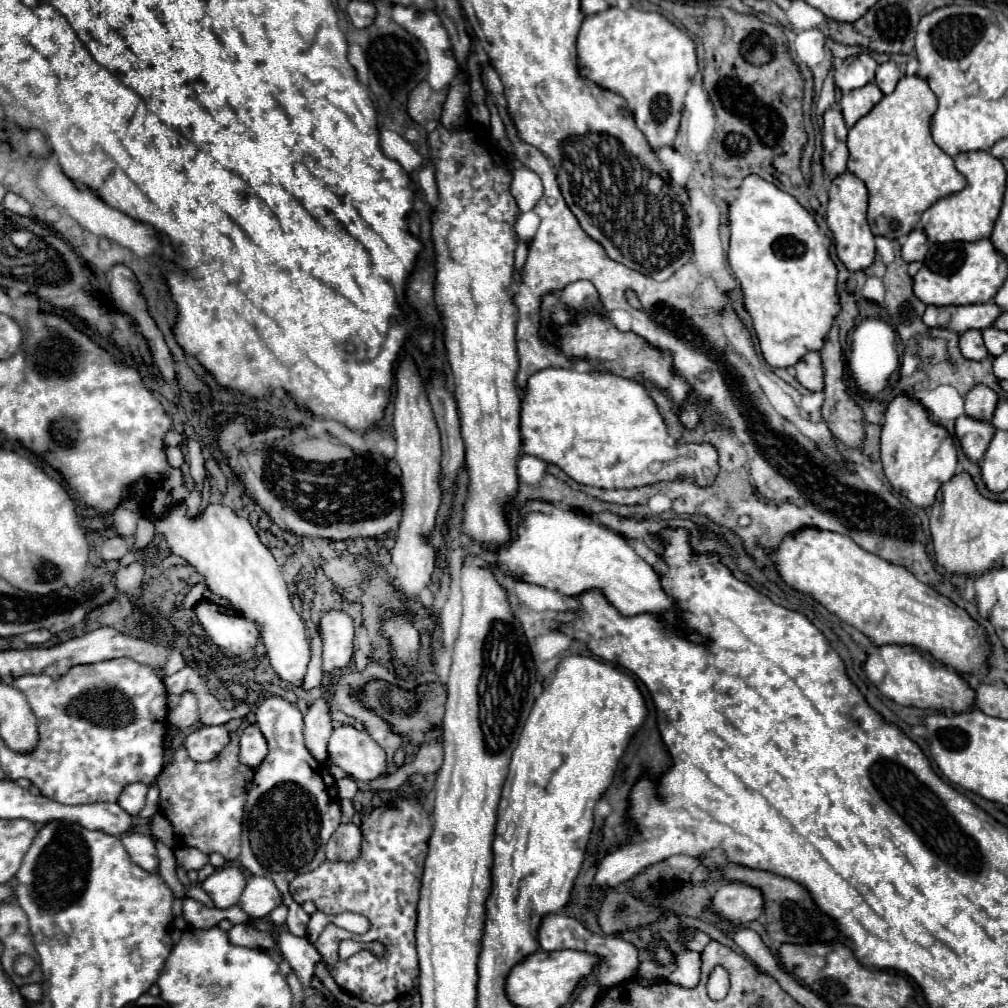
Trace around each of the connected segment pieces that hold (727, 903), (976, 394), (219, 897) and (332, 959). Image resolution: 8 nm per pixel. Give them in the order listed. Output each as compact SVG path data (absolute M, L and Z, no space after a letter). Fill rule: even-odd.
M726 882L712 894L706 908L730 924L746 924L762 916L762 894L740 882Z
M976 384L966 394L966 414L978 420L990 420L996 408L996 402L998 402L998 394L992 388L984 384Z
M226 866L226 868L212 872L200 886L214 900L214 906L224 910L238 902L246 886L246 876L238 868Z
M396 794L392 802L396 804L374 808L362 820L362 848L356 862L324 860L316 870L296 876L288 886L296 902L310 900L324 914L332 916L356 912L370 920L370 930L366 934L352 934L336 924L328 924L314 944L336 984L350 996L370 1004L386 1004L410 994L414 990L414 980L418 978L418 956L414 942L416 904L422 864L426 858L426 840L432 834L432 822L430 812L420 798ZM344 938L358 942L380 942L386 952L378 958L368 950L360 950L348 960L340 960L338 942Z

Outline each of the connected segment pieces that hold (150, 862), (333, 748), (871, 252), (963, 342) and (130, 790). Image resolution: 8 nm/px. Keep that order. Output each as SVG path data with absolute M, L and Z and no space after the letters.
M128 830L120 836L124 848L128 850L130 858L142 866L144 870L150 870L150 872L156 872L158 870L158 856L156 856L156 846L154 846L154 840L146 834L140 834L136 830Z
M350 724L334 726L332 736L328 740L328 756L336 766L340 766L354 780L374 780L374 778L378 778L386 772L386 754L384 754L384 750L364 730L356 730Z
M844 172L836 176L828 190L830 202L828 202L828 226L836 240L838 258L844 262L844 266L852 272L864 270L874 262L876 256L876 244L874 234L866 222L866 206L868 206L868 188L860 178L856 178L852 172Z
M966 330L964 334L960 334L960 350L962 350L964 358L968 358L968 360L986 358L988 350L984 346L982 332L980 330Z
M132 784L132 786L126 786L118 798L118 804L130 814L130 816L138 816L142 806L144 806L144 800L146 800L146 792L148 792L148 786L146 784Z

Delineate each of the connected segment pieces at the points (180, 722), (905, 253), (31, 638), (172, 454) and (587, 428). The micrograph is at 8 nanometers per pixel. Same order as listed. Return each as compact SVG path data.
M184 692L180 696L180 704L178 708L170 710L168 714L168 722L176 724L178 728L190 728L198 724L198 700L194 696L194 692Z
M916 228L908 234L908 240L902 246L902 258L906 262L914 262L914 260L924 260L928 252L928 238L924 234L924 230Z
M32 630L32 632L28 632L28 634L22 636L22 640L26 644L44 644L48 638L50 638L48 630Z
M168 446L166 448L166 456L168 456L168 464L172 468L180 468L184 464L184 455L178 446Z
M548 368L548 370L540 370L536 374L532 374L532 378L528 378L528 386L524 388L524 398L522 398L522 408L520 408L520 434L522 434L522 452L536 456L548 464L554 464L558 468L562 468L572 480L580 482L580 484L588 484L588 486L596 486L596 488L634 488L634 486L646 486L646 484L656 484L662 480L676 480L680 476L692 476L700 486L710 486L718 474L718 452L714 446L710 444L690 444L690 446L678 446L666 444L666 424L662 420L662 416L658 414L656 402L652 400L652 396L646 392L646 388L640 382L622 378L622 376L614 376L614 374L604 374L604 372L580 372L576 368Z

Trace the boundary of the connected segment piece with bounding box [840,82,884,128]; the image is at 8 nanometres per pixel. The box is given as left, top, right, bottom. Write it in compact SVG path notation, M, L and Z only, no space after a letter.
M874 82L844 94L840 100L840 110L844 114L846 126L852 128L864 114L868 114L882 100L882 96L882 90Z

